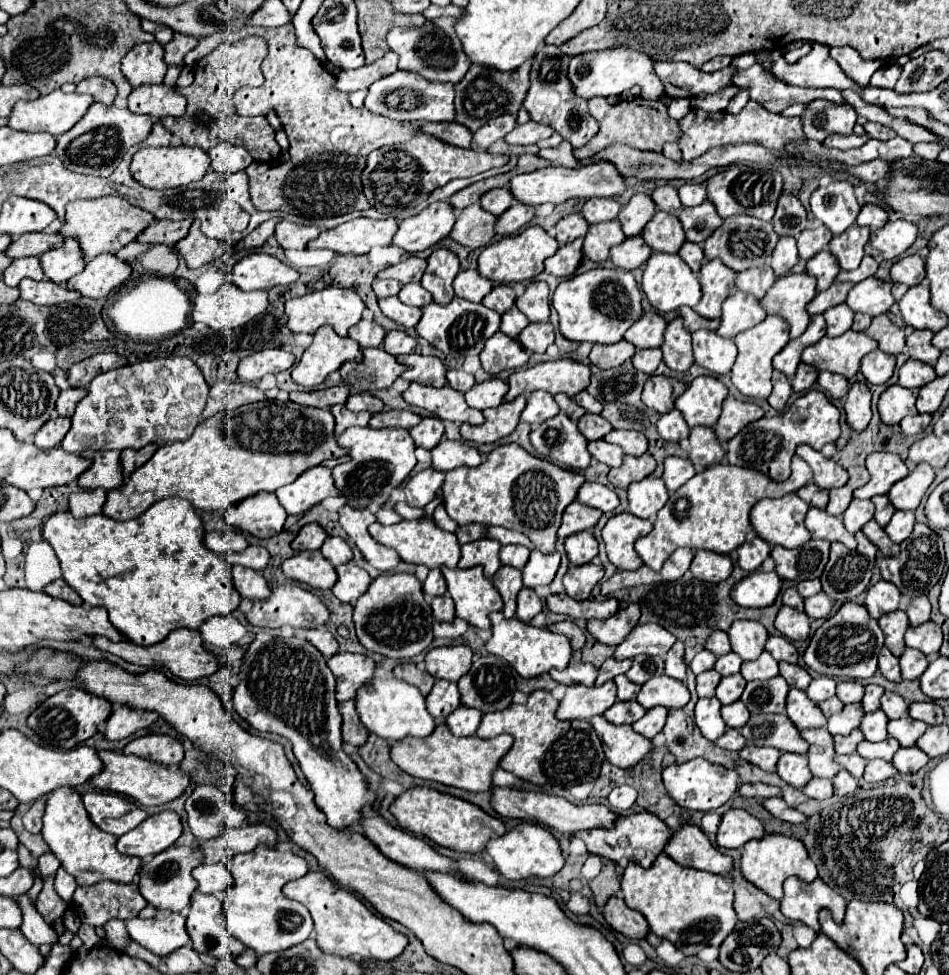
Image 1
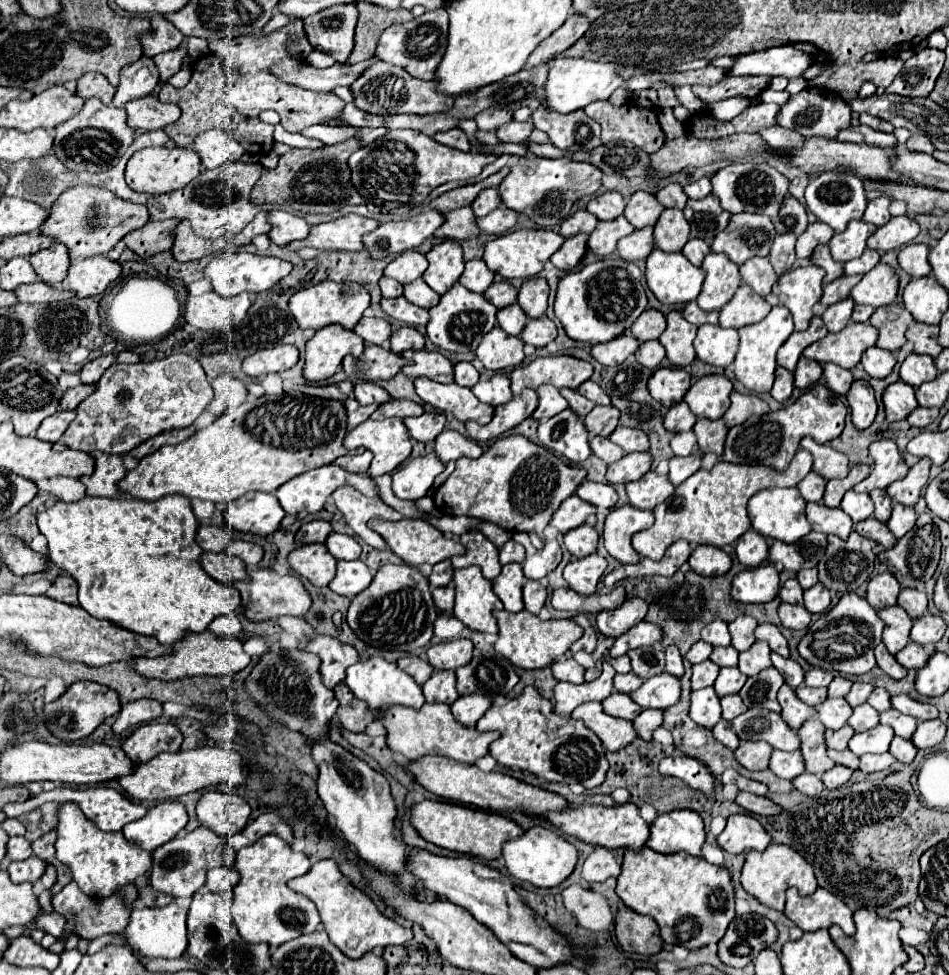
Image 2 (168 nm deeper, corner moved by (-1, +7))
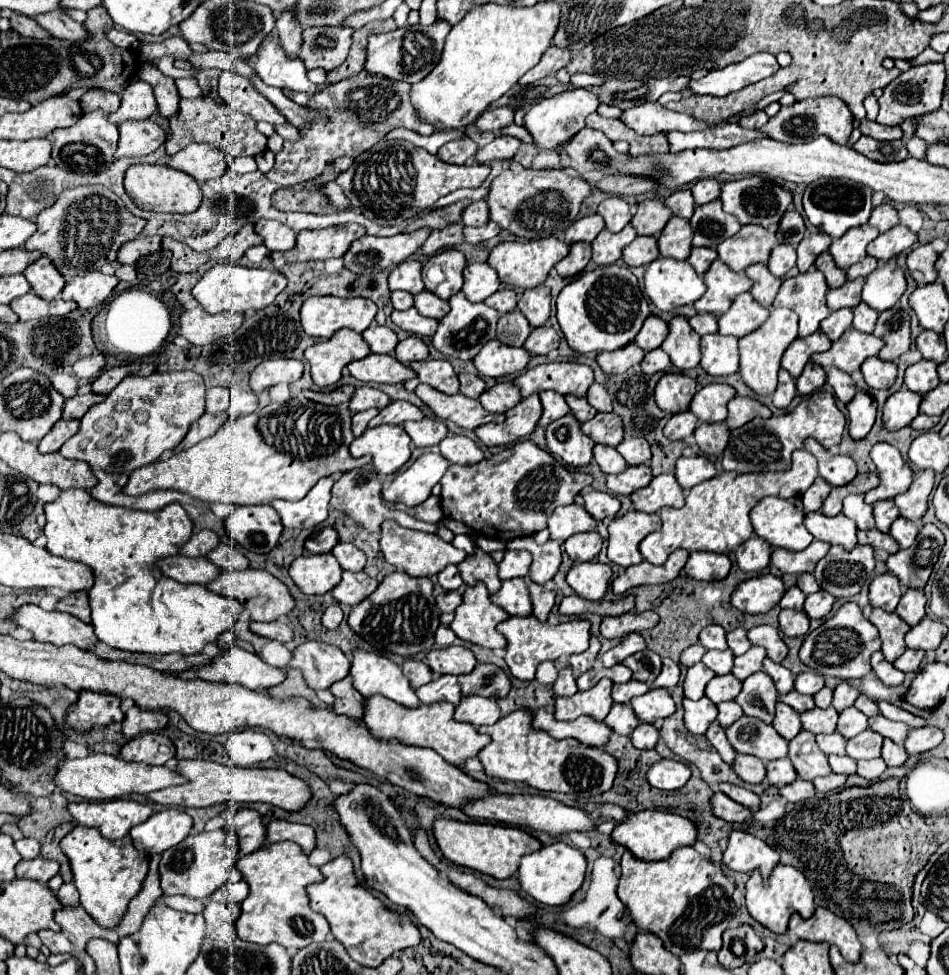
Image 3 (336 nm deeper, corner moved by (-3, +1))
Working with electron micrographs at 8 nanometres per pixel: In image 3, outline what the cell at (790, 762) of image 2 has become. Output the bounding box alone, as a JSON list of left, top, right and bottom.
[767,758,797,786]

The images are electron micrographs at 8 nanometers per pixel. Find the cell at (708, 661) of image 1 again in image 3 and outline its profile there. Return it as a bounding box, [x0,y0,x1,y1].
[679,642,705,666]

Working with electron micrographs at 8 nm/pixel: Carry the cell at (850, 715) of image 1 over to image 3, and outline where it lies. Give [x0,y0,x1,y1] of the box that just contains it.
[801,708,837,734]

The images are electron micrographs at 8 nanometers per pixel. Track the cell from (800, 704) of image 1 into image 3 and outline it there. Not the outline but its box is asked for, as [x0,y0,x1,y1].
[771,702,801,740]

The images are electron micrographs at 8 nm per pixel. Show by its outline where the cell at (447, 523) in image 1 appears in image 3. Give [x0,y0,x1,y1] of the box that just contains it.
[273,478,333,528]

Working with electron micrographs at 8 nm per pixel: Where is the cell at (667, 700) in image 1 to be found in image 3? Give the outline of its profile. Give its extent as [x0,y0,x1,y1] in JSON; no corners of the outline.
[631,688,675,724]

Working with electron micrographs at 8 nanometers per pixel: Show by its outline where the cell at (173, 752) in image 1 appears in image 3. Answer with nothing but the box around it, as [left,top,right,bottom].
[121,732,175,766]

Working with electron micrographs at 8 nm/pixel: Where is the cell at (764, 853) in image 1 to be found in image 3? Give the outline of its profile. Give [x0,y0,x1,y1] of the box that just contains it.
[747,864,815,934]

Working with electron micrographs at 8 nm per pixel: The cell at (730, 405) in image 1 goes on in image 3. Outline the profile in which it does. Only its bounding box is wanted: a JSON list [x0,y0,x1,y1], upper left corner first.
[727,396,771,430]

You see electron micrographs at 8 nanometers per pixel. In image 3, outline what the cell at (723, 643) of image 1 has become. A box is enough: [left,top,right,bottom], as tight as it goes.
[699,624,727,650]

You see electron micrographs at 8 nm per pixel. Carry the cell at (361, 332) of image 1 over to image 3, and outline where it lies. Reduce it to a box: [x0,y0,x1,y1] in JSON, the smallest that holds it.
[363,324,397,354]

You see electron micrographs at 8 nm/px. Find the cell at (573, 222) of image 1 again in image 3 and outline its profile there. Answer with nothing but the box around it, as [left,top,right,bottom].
[565,214,605,244]

